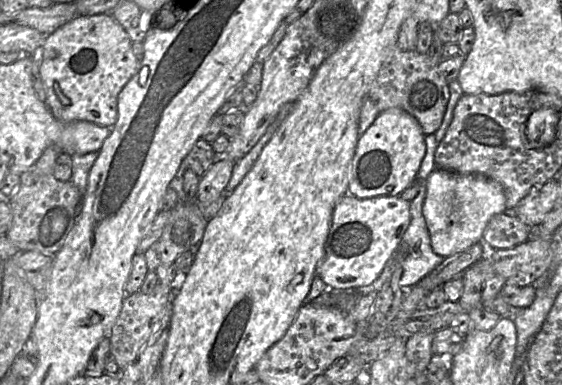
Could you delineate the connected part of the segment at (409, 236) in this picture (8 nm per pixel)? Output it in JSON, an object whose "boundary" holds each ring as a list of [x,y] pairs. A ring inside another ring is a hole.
{"boundary":[[[427,182],[426,184],[419,184],[419,192],[417,196],[410,202],[410,224],[405,231],[400,247],[398,251],[387,261],[384,269],[382,270],[379,277],[369,286],[364,286],[363,288],[348,288],[356,289],[360,295],[369,292],[380,292],[383,285],[390,280],[396,266],[401,266],[403,268],[403,274],[399,279],[399,285],[401,287],[412,287],[426,275],[428,275],[432,270],[434,270],[439,264],[444,260],[444,257],[434,252],[431,245],[431,238],[427,228],[425,218],[423,216],[423,204],[426,197]],[[403,250],[406,250],[404,257],[401,257]]]}

